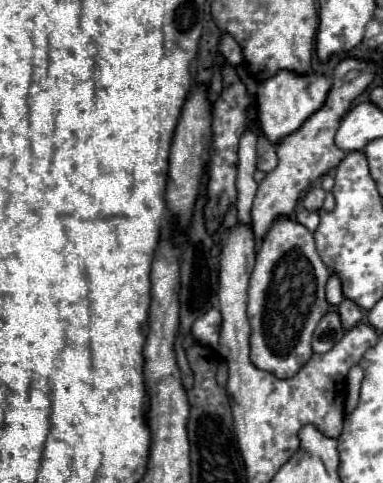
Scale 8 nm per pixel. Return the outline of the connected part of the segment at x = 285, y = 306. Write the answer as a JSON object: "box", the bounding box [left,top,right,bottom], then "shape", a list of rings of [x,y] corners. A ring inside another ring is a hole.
{"box":[247,219,329,379],"shape":[[[277,219],[269,233],[263,239],[263,245],[257,253],[257,263],[251,273],[249,281],[249,303],[247,303],[247,317],[251,325],[251,363],[257,369],[269,371],[279,379],[291,379],[313,355],[311,351],[311,337],[321,321],[321,317],[329,311],[329,303],[325,299],[325,283],[329,279],[327,267],[321,261],[313,233],[307,231],[303,225],[291,219]]]}

